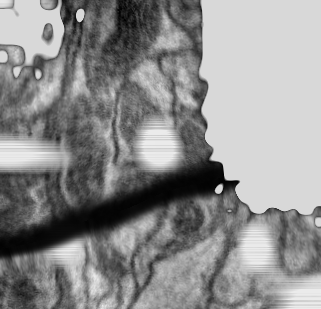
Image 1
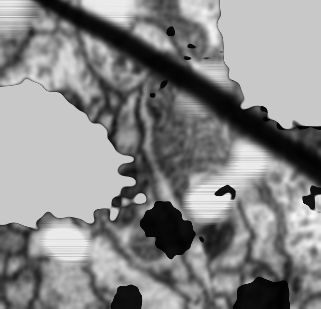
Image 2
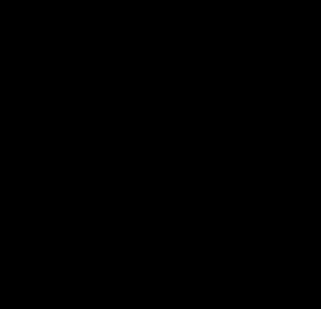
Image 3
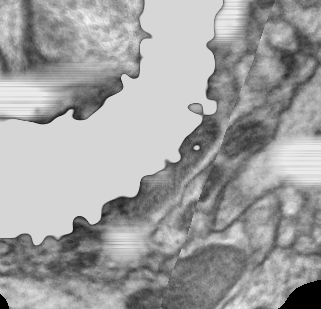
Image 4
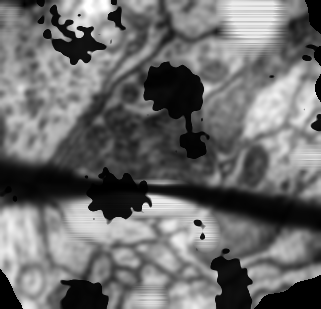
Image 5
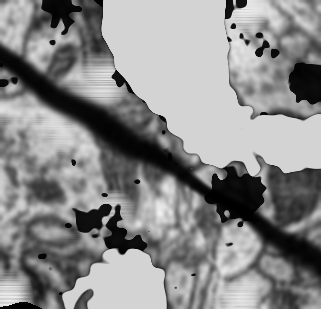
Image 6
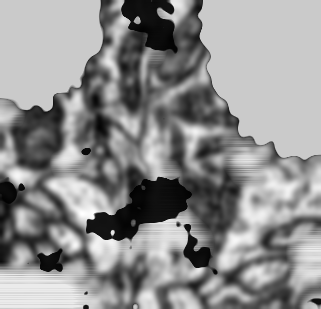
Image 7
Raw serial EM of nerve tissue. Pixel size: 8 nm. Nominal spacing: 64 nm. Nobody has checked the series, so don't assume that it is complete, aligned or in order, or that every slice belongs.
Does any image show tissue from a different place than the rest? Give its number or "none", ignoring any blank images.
none

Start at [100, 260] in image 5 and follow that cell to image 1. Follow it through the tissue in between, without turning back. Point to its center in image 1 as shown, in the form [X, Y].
[297, 250]

